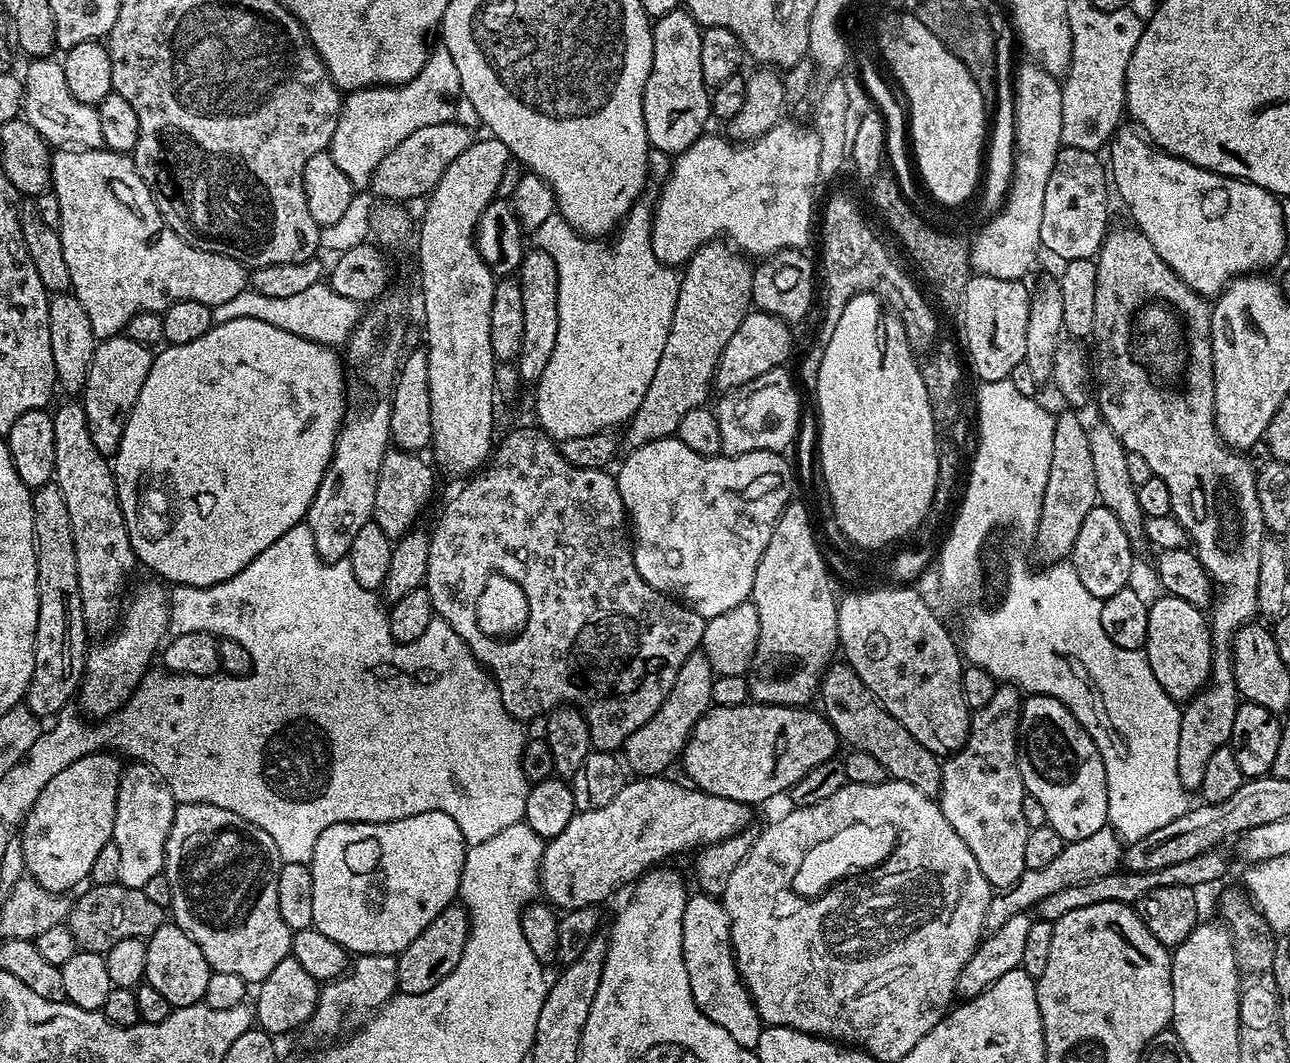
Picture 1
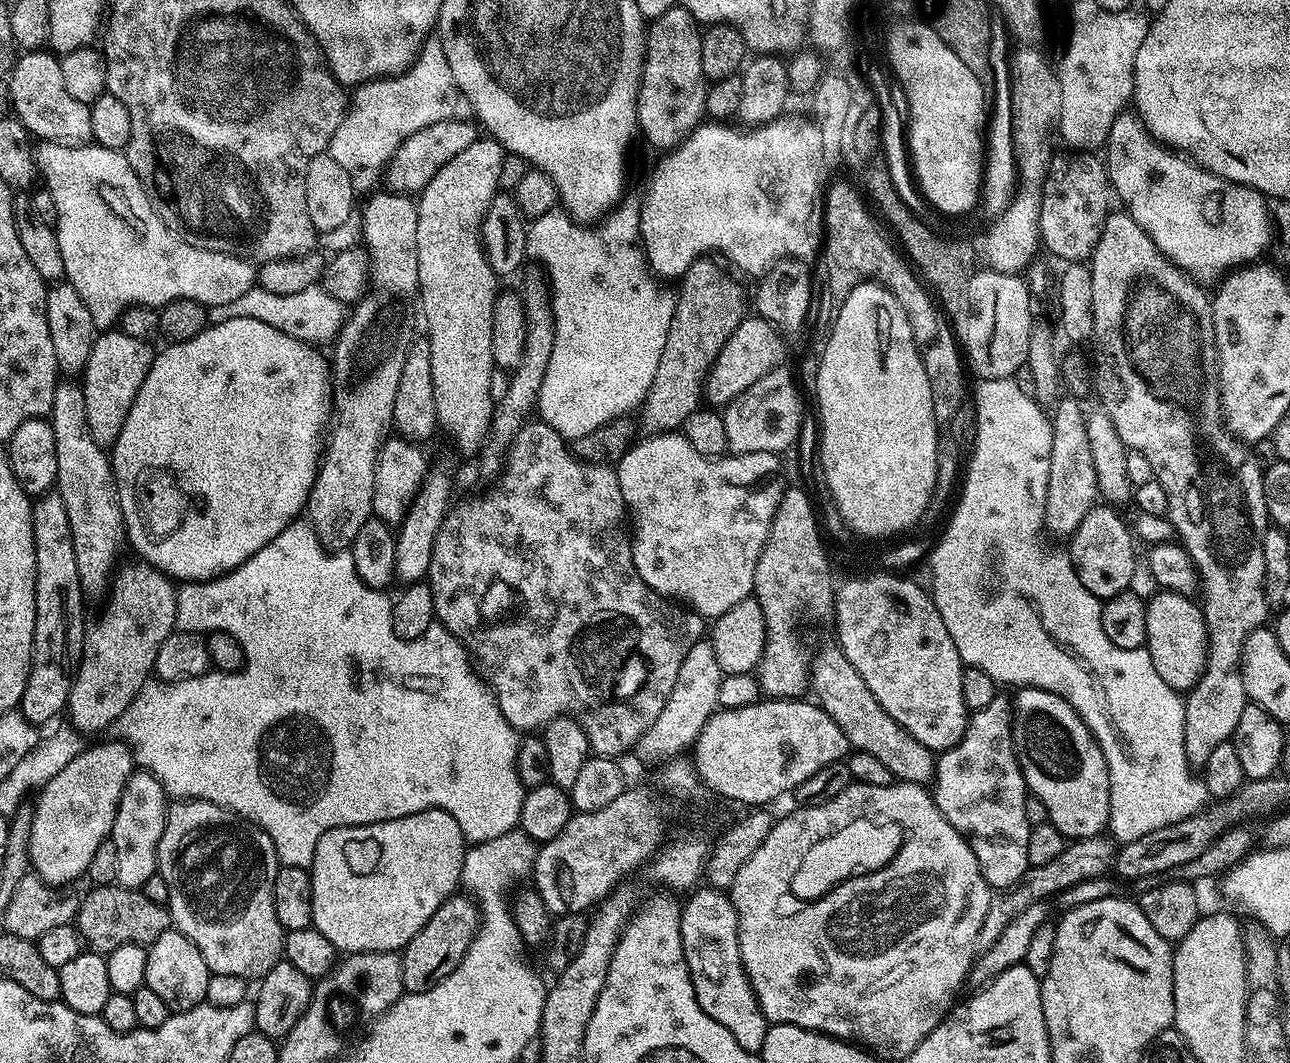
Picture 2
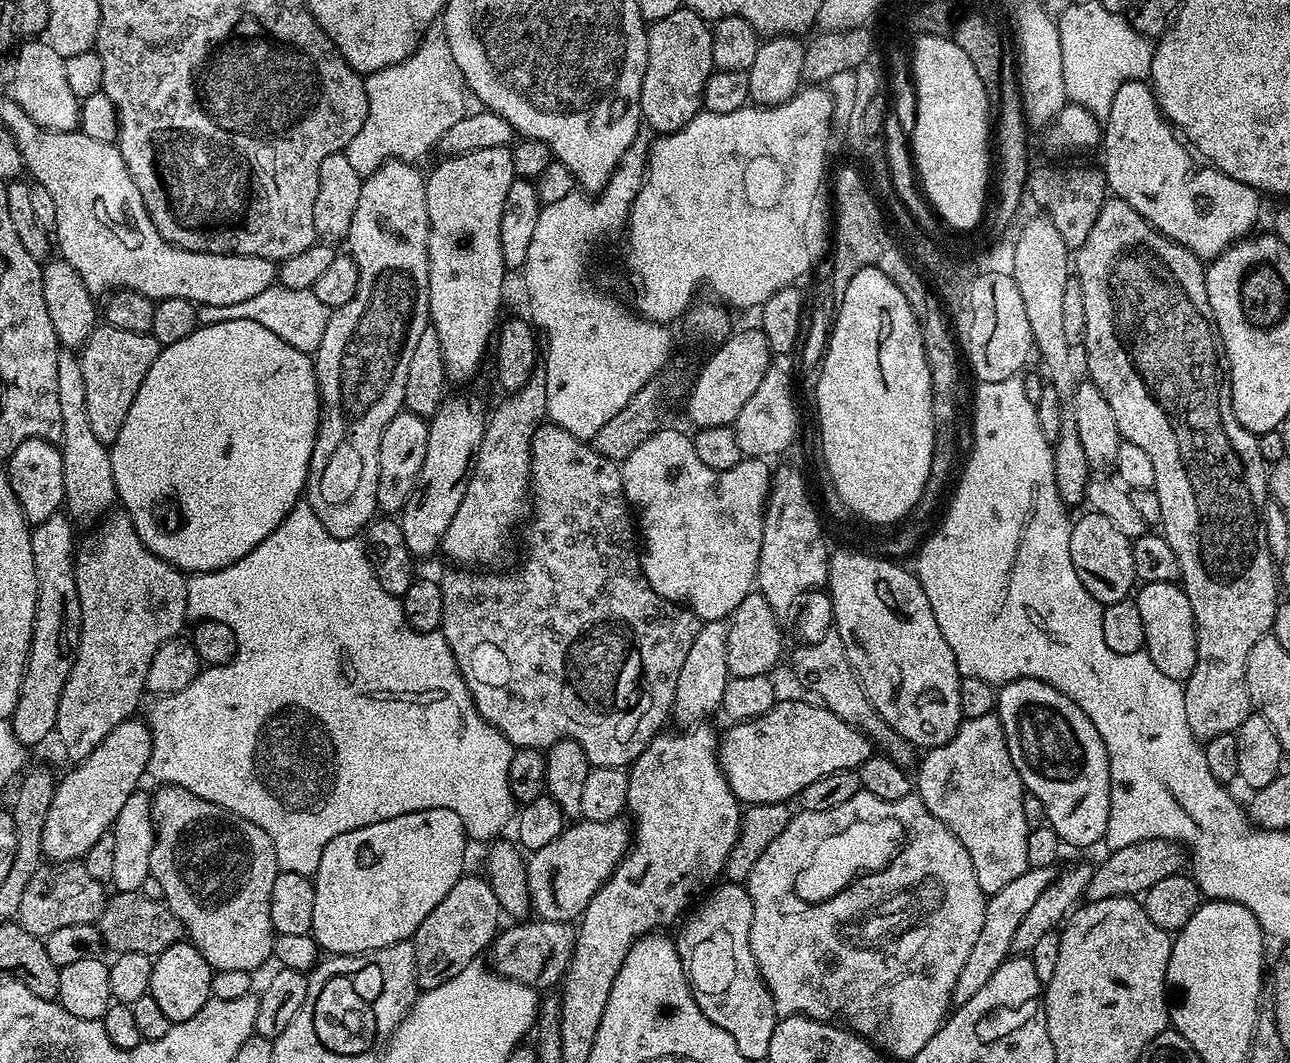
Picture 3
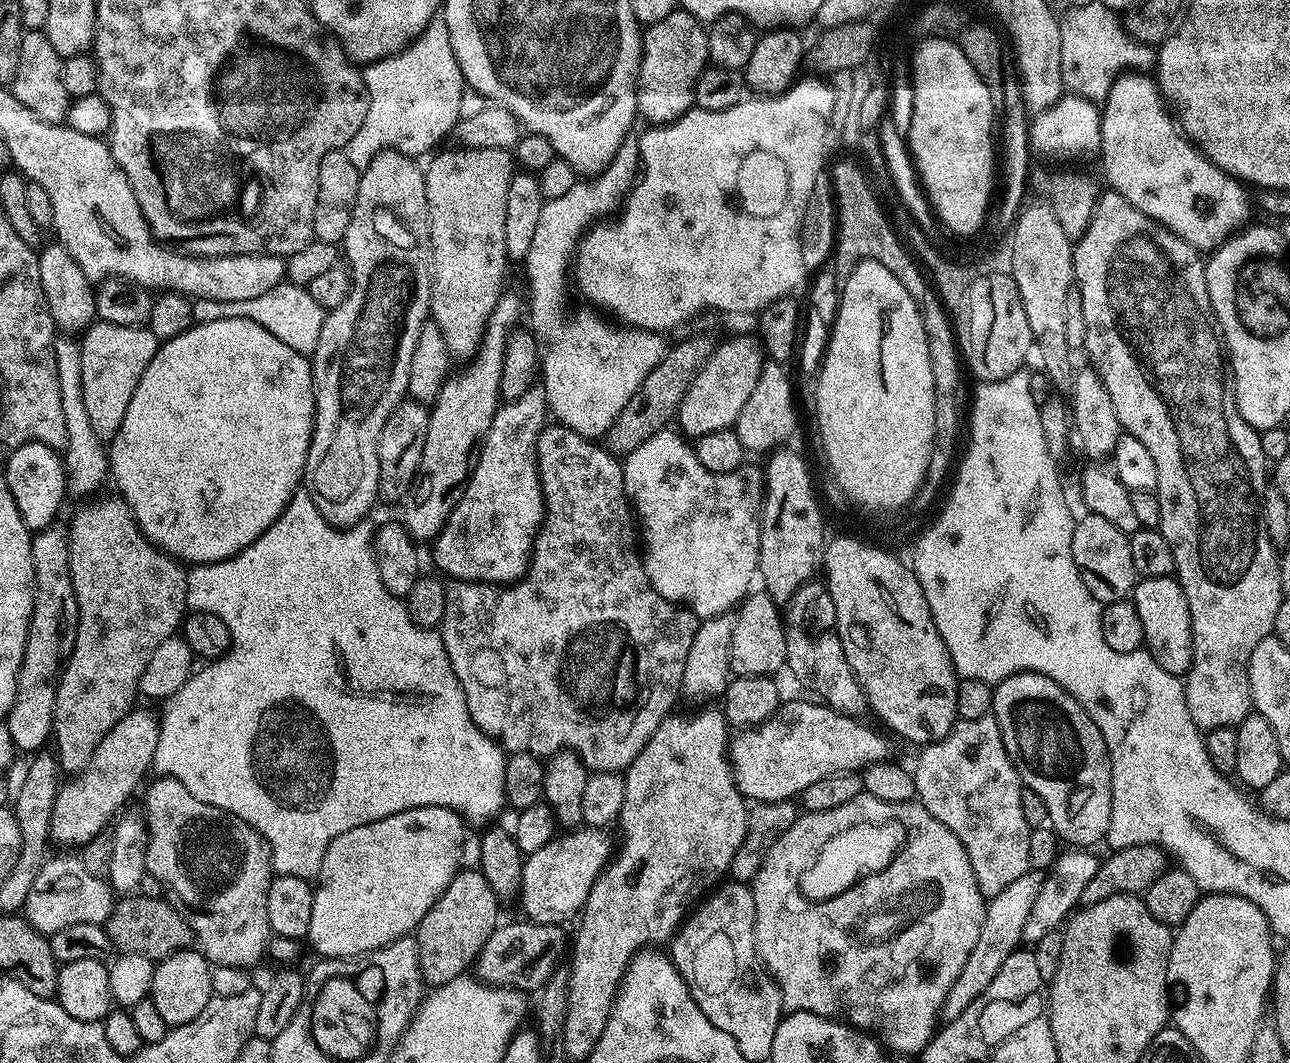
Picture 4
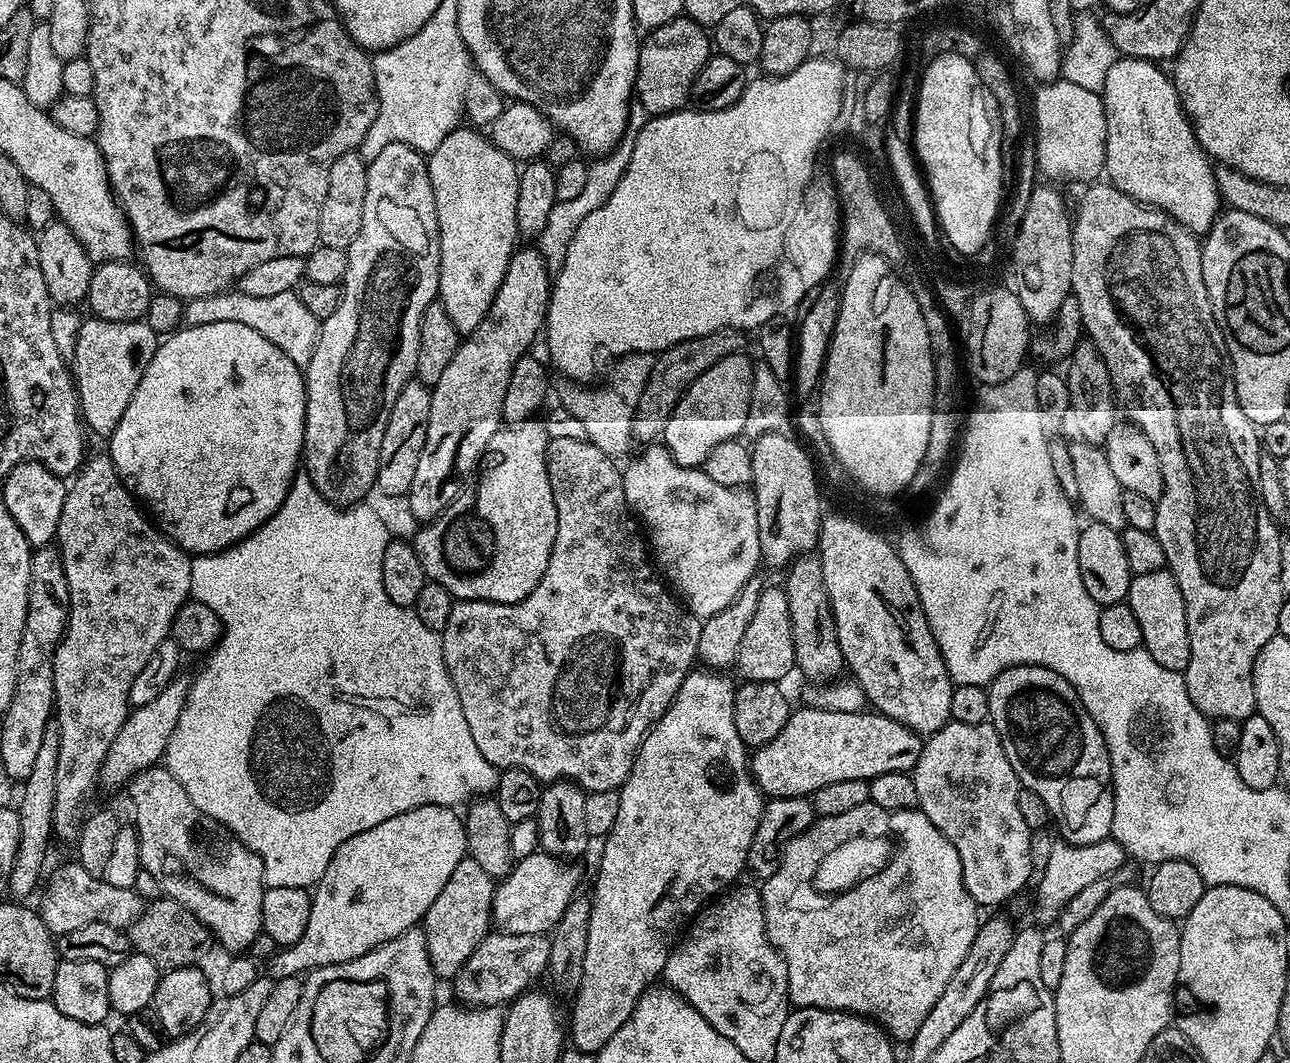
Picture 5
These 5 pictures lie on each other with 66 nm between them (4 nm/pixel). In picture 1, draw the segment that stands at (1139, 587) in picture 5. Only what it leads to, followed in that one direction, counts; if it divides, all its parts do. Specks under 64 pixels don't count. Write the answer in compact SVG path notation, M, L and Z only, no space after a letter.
M1160 594L1148 605L1146 642L1142 649L1158 678L1158 686L1170 699L1187 702L1198 695L1212 674L1212 629L1210 620L1201 609L1177 596Z

